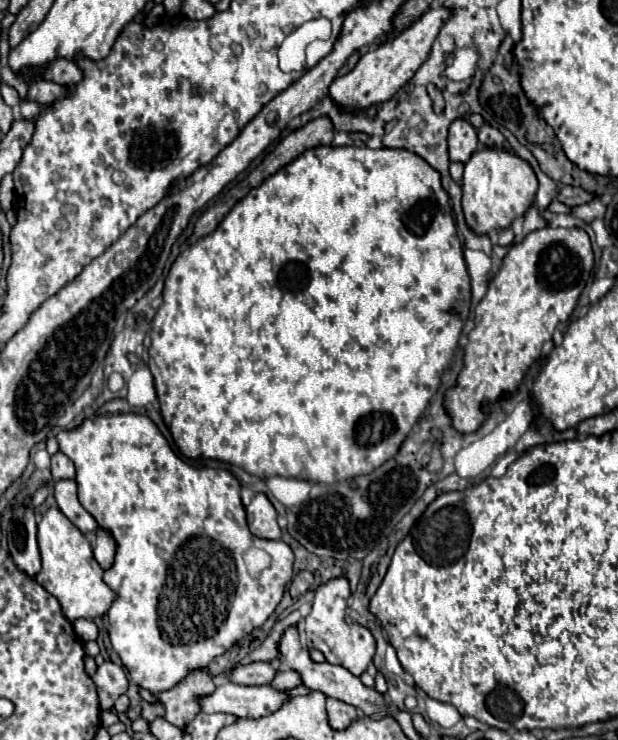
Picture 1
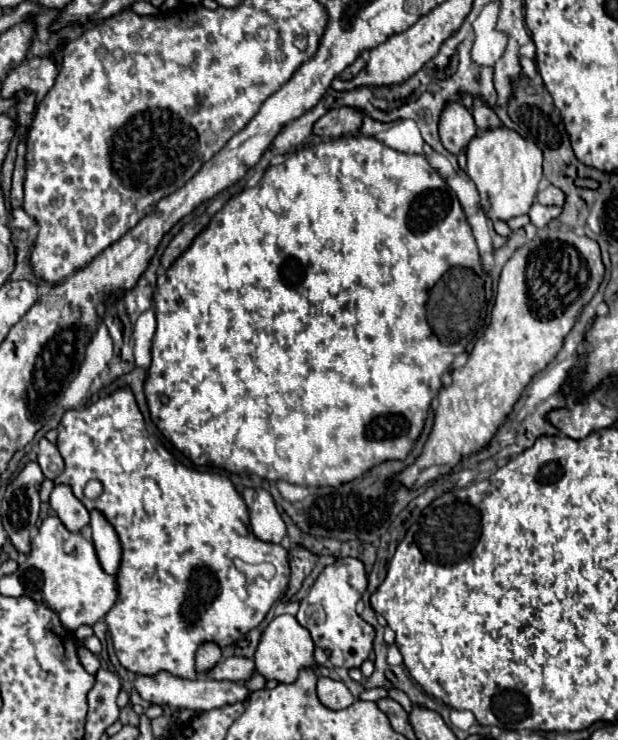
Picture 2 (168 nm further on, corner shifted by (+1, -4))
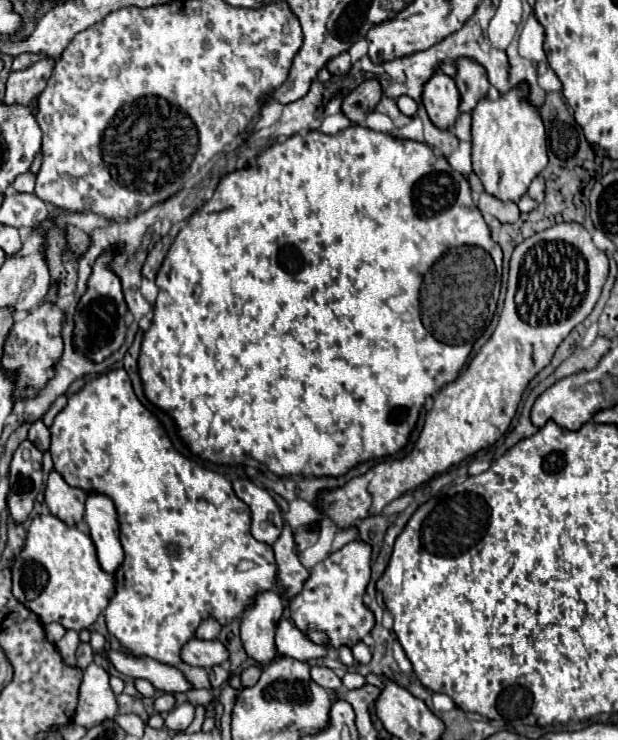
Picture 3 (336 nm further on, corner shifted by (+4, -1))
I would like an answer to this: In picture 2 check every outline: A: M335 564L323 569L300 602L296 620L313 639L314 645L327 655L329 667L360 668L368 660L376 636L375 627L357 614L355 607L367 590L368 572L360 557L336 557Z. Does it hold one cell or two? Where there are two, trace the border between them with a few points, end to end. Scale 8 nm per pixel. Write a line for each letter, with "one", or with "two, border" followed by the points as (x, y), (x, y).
A: one

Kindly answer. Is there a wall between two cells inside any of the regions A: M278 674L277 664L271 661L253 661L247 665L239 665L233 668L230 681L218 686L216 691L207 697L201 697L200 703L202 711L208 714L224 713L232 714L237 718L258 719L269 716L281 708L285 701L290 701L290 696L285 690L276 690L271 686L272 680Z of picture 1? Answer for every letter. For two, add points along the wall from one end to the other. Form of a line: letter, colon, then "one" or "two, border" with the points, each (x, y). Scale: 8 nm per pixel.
A: two, border (230, 681), (243, 685), (270, 685)

